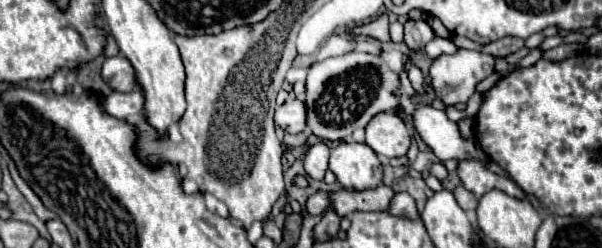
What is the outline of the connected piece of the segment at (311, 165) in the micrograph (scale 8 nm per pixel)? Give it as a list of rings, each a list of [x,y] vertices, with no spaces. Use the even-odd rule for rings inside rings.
[[[324,142],[310,146],[310,150],[304,156],[304,168],[310,178],[324,180],[324,174],[328,170],[328,156],[330,156],[330,148]]]

